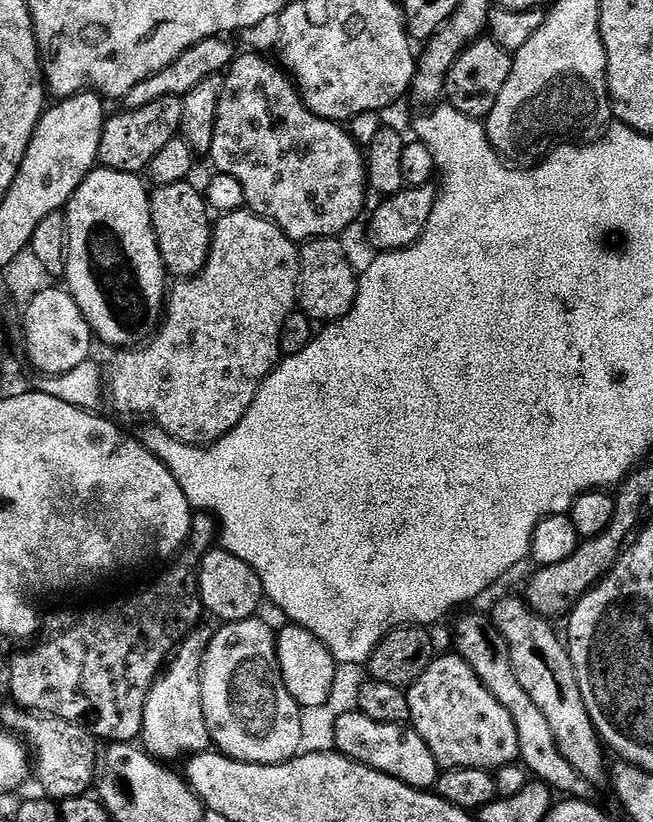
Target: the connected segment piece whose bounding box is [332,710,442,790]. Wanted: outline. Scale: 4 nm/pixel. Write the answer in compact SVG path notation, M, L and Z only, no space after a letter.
M359 710L351 711L342 713L332 724L335 751L411 788L435 789L436 779L439 778L442 769L434 754L430 754L430 746L422 742L415 728L407 723L374 722L374 718L366 718L366 714L362 714Z

